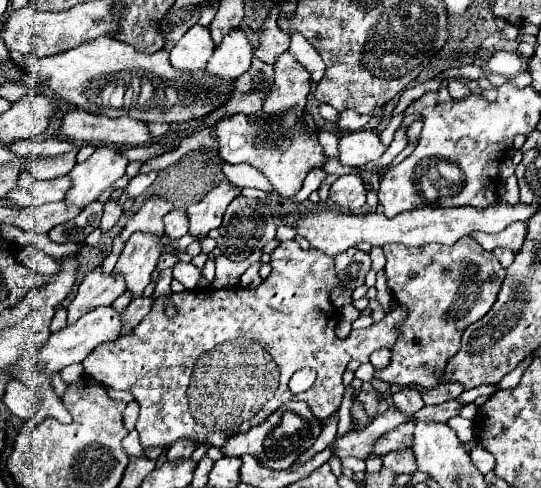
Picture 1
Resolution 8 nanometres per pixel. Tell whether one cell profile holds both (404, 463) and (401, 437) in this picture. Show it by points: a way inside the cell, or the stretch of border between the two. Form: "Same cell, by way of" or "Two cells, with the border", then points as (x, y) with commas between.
Two cells, with the border (383, 458), (385, 455), (387, 455), (387, 453), (390, 453), (391, 451), (412, 448)

